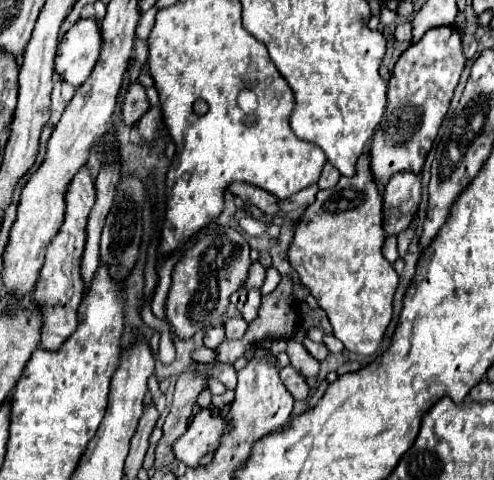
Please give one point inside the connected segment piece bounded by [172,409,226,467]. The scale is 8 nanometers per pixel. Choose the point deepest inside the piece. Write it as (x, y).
(202, 436)

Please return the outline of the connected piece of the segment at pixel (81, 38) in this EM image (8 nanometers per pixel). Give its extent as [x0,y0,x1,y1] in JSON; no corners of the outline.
[54,19,102,87]

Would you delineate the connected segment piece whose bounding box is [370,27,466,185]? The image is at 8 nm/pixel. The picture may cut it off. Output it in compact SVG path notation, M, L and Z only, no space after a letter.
M456 27L432 29L400 55L388 81L386 113L370 141L370 171L378 185L386 185L392 175L402 171L420 175L442 119L448 113L464 63L462 39Z

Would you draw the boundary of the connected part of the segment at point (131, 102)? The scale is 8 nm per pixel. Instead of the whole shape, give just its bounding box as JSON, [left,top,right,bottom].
[120,83,150,127]

